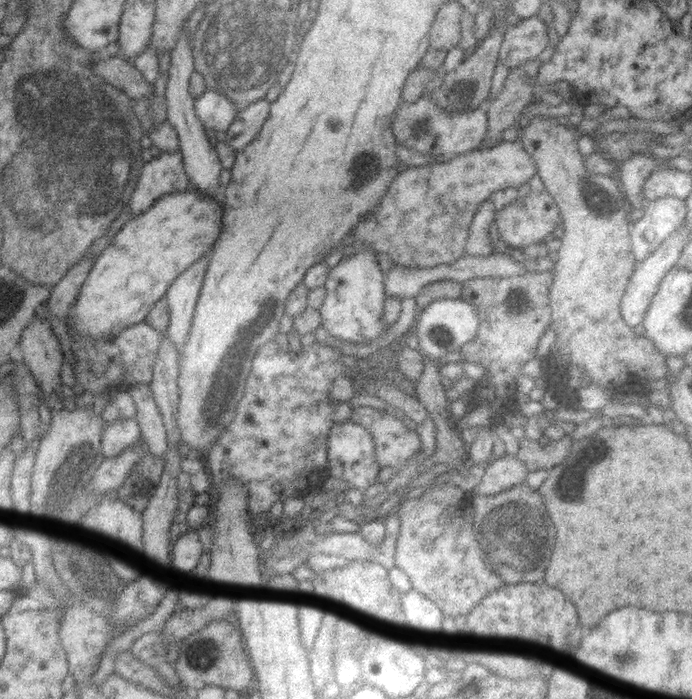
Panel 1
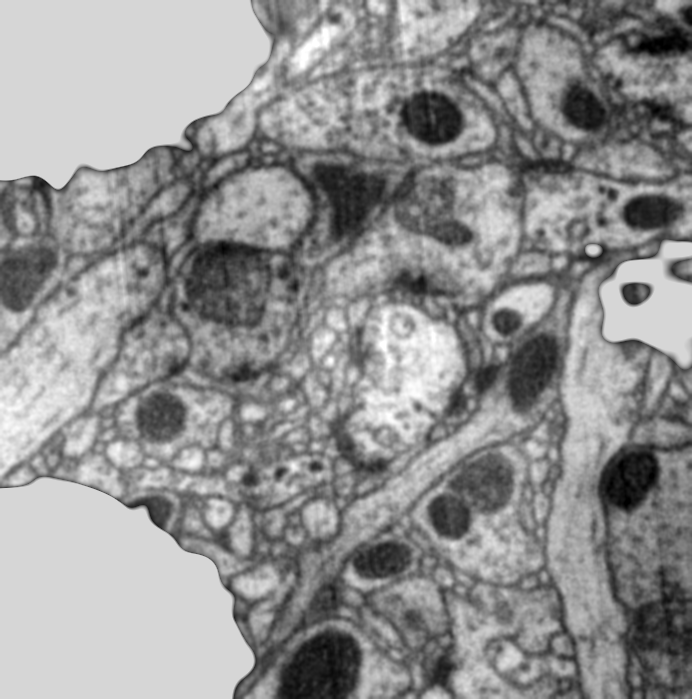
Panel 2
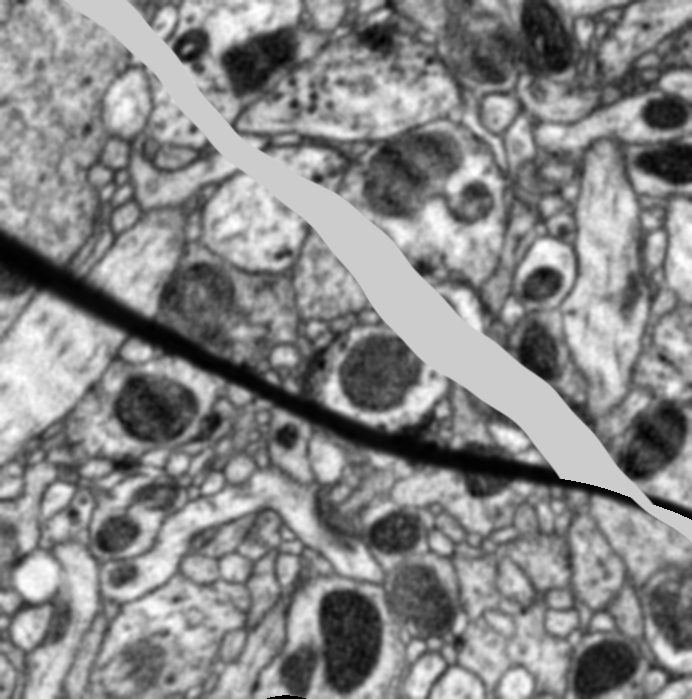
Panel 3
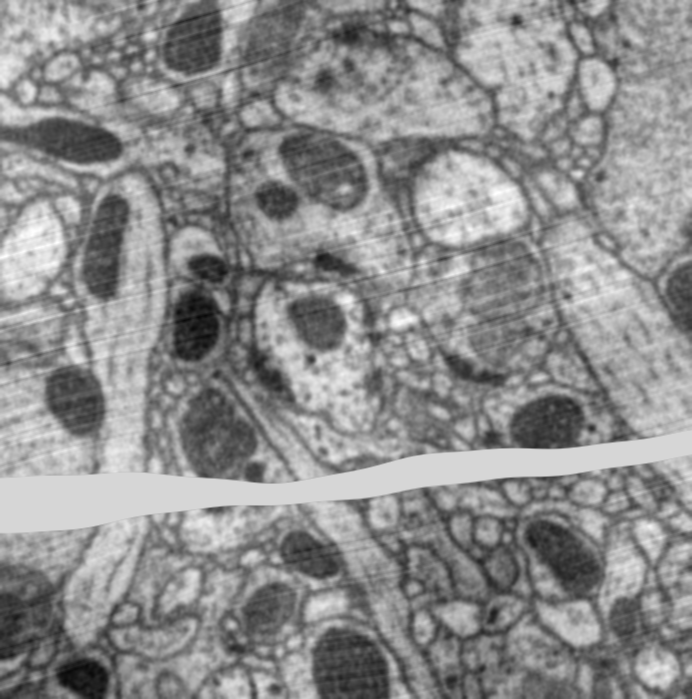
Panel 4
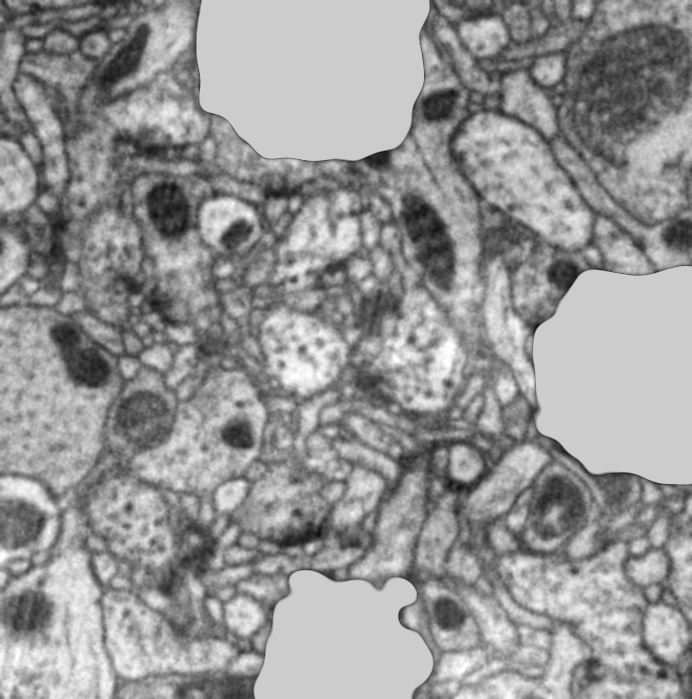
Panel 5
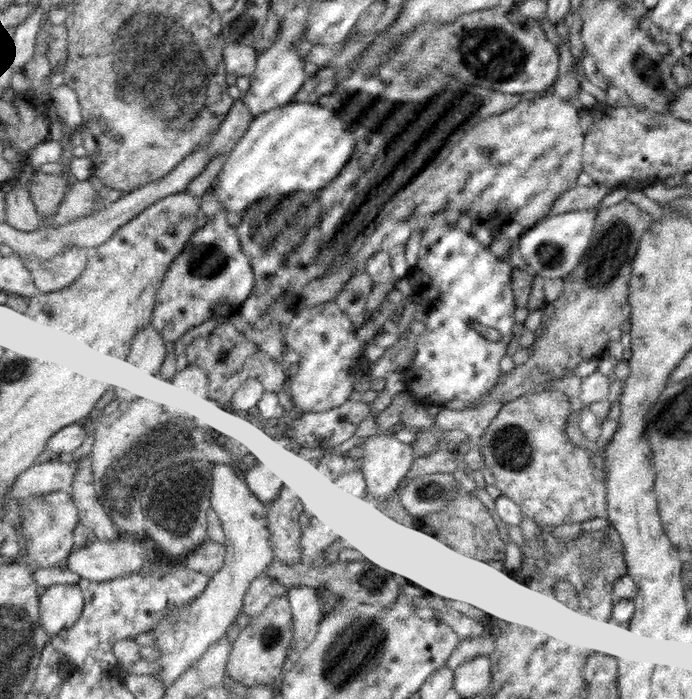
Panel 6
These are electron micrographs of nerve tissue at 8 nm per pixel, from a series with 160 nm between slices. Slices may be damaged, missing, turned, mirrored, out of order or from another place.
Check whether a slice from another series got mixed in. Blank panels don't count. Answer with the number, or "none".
none

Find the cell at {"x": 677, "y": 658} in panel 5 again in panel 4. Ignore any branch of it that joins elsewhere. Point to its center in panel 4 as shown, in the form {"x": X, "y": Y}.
{"x": 657, "y": 666}

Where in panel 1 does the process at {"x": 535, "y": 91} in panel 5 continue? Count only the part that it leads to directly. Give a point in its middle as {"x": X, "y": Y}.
{"x": 165, "y": 173}

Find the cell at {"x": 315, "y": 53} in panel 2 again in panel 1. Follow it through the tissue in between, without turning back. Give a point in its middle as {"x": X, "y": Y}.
{"x": 214, "y": 111}

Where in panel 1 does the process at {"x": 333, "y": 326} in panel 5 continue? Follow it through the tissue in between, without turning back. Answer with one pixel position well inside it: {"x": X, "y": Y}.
{"x": 350, "y": 451}

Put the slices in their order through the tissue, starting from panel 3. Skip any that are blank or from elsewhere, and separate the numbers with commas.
3, 4, 2, 6, 5, 1

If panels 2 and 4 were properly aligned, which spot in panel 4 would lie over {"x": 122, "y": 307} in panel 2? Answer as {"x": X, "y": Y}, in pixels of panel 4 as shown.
{"x": 604, "y": 321}

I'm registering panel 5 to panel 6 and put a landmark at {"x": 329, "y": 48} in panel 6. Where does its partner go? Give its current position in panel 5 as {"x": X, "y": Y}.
{"x": 474, "y": 51}

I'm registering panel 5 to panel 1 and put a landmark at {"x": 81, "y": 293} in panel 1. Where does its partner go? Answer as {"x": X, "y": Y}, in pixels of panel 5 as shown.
{"x": 599, "y": 234}

